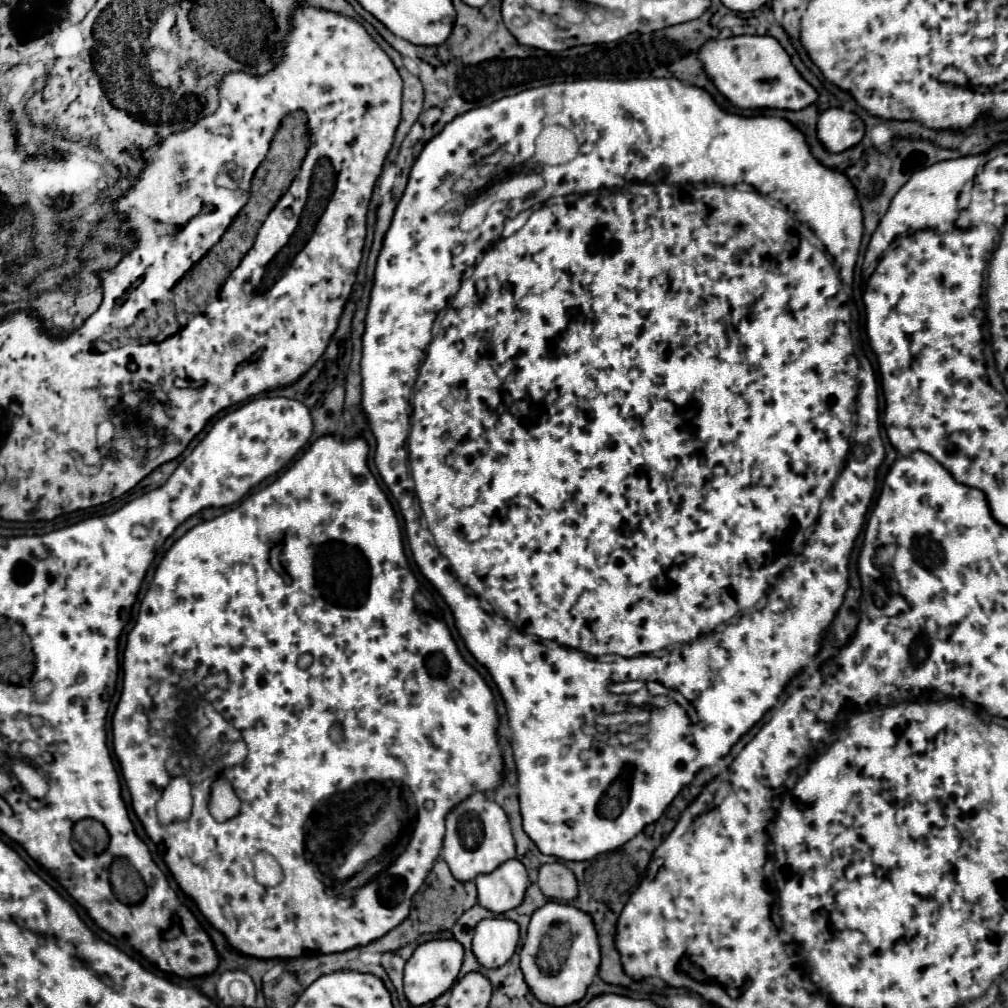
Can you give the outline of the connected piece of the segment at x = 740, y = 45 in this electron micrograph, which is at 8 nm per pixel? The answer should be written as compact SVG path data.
M741 35L723 41L707 41L699 51L699 59L715 87L741 109L767 107L799 111L813 105L819 97L817 91L797 73L789 55L773 37Z

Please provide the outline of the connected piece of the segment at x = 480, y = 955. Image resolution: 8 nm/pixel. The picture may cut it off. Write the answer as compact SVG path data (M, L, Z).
M505 917L479 921L473 937L473 953L483 967L501 967L511 959L519 943L519 925Z

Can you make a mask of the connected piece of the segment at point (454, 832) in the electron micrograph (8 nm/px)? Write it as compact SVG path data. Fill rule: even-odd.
M473 793L455 805L445 819L445 837L441 857L447 861L451 873L459 881L473 881L479 873L491 873L503 861L515 857L515 841L505 811L487 797L487 793Z

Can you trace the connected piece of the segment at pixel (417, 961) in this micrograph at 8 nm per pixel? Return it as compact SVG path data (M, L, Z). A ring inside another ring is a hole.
M433 939L421 943L405 965L405 997L411 1005L425 1005L443 995L457 979L463 963L463 945L455 939Z

